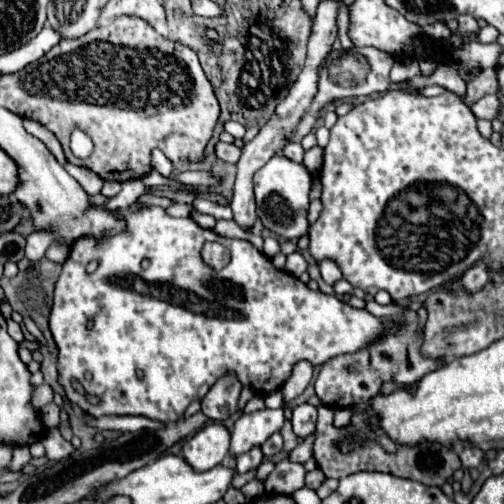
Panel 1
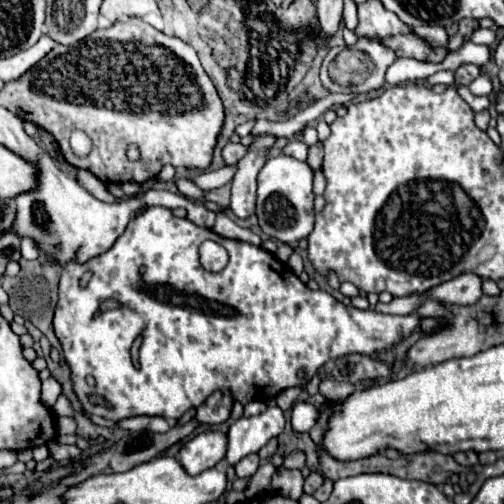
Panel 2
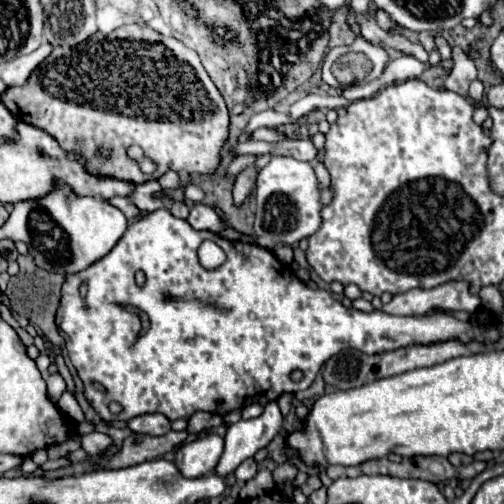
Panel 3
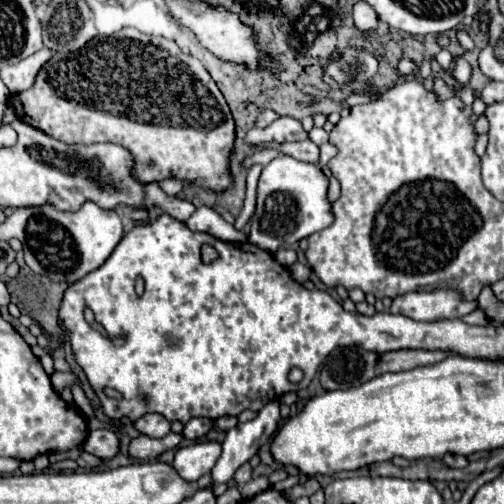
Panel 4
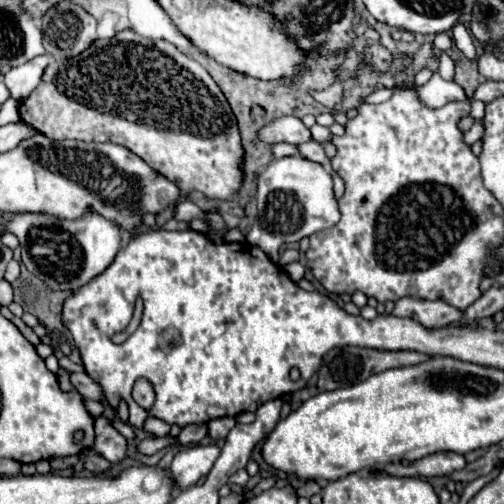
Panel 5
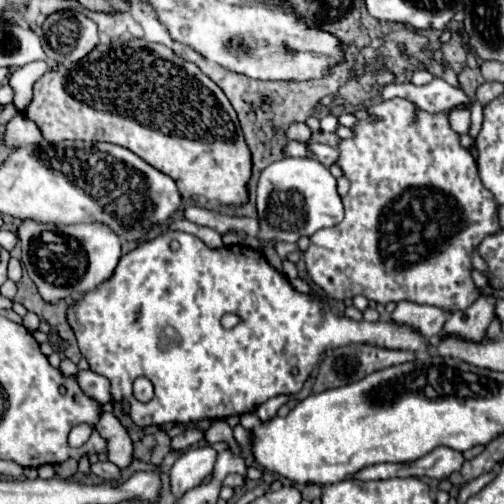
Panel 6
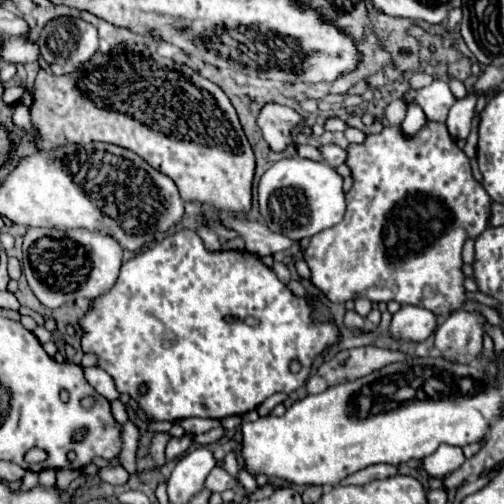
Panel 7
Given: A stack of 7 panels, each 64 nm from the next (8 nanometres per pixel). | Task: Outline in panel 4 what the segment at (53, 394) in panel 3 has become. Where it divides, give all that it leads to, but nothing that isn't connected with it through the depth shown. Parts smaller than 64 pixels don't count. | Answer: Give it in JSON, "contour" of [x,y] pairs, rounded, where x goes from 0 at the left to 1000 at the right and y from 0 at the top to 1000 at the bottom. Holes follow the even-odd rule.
{"contour":[[[135,734],[135,738],[107,738],[107,742],[99,746],[99,758],[103,758],[103,766],[107,766],[111,778],[123,778],[127,766],[151,762],[151,746],[147,746],[139,734]]]}

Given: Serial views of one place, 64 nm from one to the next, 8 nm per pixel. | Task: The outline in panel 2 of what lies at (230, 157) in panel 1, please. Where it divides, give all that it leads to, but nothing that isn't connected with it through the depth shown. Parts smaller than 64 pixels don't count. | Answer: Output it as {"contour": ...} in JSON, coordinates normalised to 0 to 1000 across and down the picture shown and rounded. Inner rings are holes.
{"contour":[[[448,286],[440,294],[440,313],[448,325],[468,325],[484,306],[488,306],[492,290],[480,290],[480,286]]]}

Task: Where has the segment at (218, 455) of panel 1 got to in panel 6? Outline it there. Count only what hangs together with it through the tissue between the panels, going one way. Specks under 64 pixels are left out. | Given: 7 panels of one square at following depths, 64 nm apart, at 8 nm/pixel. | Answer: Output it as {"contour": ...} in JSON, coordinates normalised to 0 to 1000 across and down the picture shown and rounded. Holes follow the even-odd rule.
{"contour":[[[393,885],[361,897],[337,933],[341,980],[357,988],[377,968],[397,964],[401,952],[417,944],[429,905],[433,901],[421,885]]]}

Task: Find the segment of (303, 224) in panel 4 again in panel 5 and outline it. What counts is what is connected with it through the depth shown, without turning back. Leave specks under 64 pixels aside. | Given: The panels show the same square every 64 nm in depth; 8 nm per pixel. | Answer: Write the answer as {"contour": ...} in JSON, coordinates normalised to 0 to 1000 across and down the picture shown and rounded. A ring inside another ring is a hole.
{"contour":[[[595,310],[540,317],[512,349],[508,393],[512,433],[488,464],[488,476],[520,492],[540,520],[552,520],[552,496],[560,484],[595,480],[603,468],[619,468],[623,460],[659,452],[675,437],[655,345],[635,325]]]}

